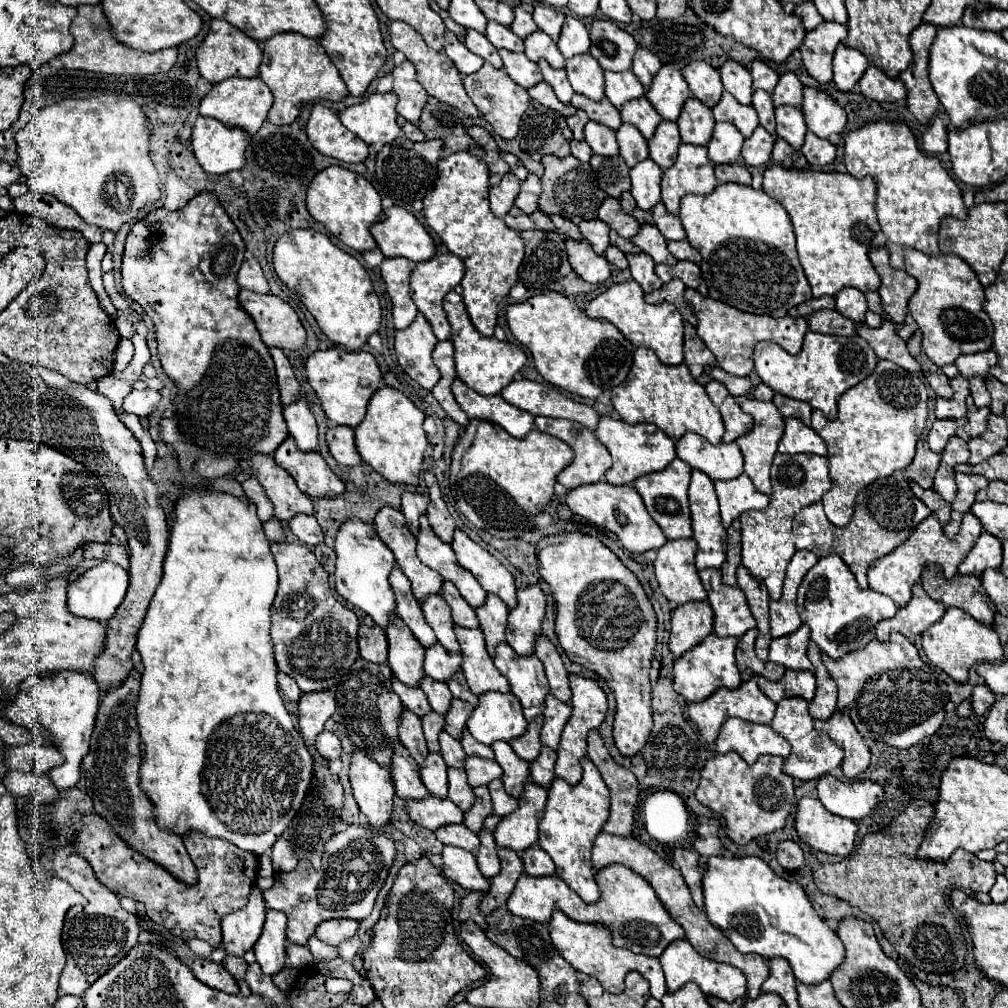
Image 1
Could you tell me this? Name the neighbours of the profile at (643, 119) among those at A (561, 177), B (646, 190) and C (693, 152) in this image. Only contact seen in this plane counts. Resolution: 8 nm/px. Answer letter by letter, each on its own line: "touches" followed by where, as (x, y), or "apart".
A: apart
B: apart
C: apart

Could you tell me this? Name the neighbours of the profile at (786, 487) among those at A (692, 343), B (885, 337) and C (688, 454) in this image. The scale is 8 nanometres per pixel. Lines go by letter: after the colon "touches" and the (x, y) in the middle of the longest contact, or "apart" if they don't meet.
A: apart
B: apart
C: apart

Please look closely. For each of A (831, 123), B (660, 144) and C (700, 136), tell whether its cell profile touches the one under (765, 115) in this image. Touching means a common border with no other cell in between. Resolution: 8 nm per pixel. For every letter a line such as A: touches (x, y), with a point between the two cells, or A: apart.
A: apart
B: apart
C: apart

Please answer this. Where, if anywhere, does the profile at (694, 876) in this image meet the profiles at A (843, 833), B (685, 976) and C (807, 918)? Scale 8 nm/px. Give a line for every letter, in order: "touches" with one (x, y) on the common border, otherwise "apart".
A: apart
B: apart
C: touches (702, 890)

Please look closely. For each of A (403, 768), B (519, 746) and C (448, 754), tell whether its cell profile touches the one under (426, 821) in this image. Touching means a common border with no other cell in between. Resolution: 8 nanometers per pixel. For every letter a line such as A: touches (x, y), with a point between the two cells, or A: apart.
A: touches (416, 799)
B: apart
C: apart

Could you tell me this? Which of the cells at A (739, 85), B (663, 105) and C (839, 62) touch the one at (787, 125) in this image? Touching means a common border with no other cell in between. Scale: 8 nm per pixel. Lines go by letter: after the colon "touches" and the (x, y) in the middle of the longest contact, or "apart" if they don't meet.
A: apart
B: apart
C: apart

